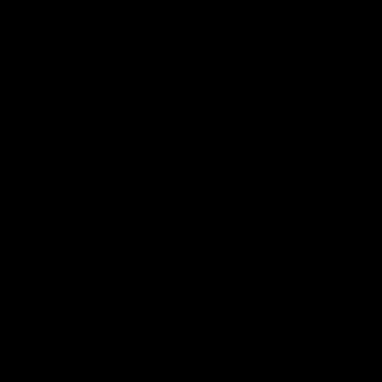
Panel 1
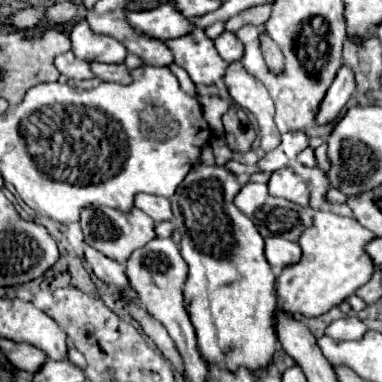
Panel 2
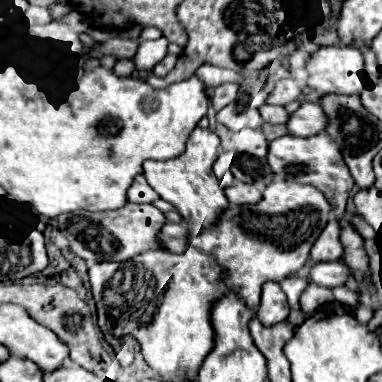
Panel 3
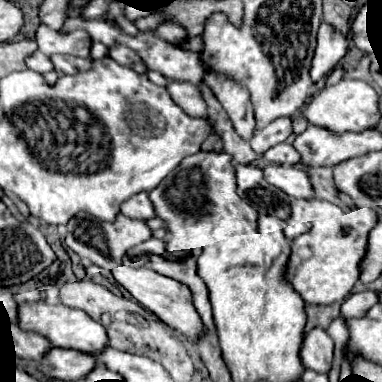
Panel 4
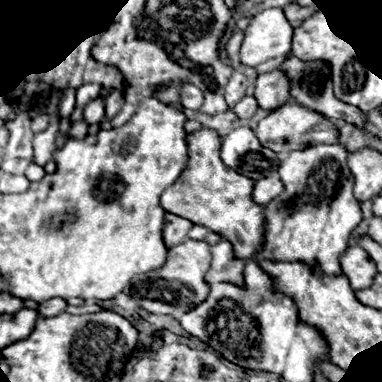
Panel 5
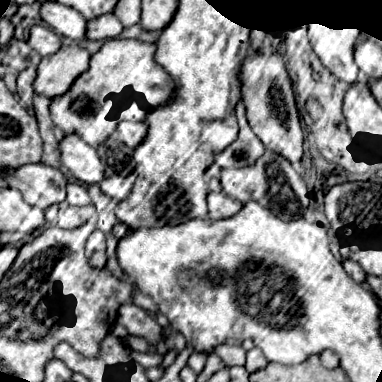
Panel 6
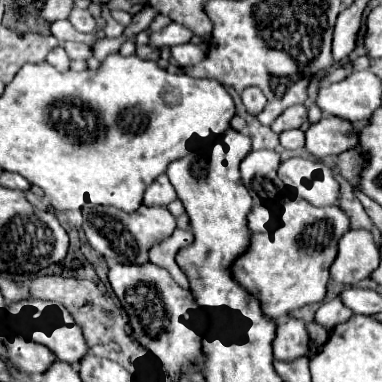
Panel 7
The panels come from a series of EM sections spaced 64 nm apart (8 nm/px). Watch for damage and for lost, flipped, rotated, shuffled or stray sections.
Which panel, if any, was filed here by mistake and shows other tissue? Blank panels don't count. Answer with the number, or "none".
none

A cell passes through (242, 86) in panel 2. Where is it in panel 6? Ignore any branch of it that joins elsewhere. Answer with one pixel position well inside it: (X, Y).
(95, 248)

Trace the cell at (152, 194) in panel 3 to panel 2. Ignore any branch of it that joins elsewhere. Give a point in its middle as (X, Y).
(158, 207)

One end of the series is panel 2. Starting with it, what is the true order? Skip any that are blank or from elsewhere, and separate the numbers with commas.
2, 4, 6, 7, 5, 3

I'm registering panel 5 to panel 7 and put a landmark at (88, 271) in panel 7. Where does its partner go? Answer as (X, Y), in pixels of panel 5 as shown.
(161, 335)

